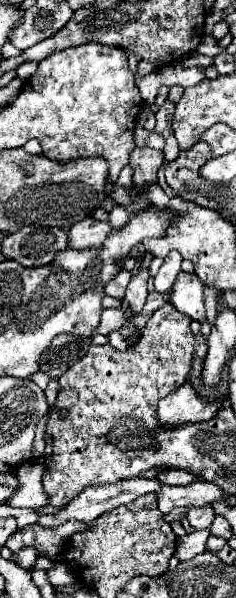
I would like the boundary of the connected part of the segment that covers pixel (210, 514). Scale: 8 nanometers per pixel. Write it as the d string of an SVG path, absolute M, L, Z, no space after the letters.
M211 504L201 506L201 508L191 508L189 514L187 514L187 520L189 520L189 524L191 524L195 530L209 528L211 522L213 522L213 518L215 518L215 512L211 510Z

